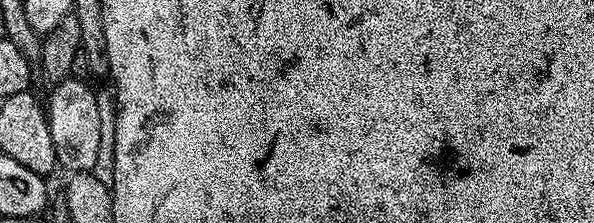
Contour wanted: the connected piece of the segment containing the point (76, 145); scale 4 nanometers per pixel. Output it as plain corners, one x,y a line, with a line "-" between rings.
68,78
61,83
54,85
50,90
51,97
45,100
45,111
47,113
47,121
49,122
49,134
53,134
53,150
55,151
55,162
60,169
64,168
64,173
70,174
73,172
89,172
94,169
95,163
97,162
97,146
101,146
101,121
97,118
97,98
95,97
96,89
94,87
90,88
87,85
88,81
83,78

